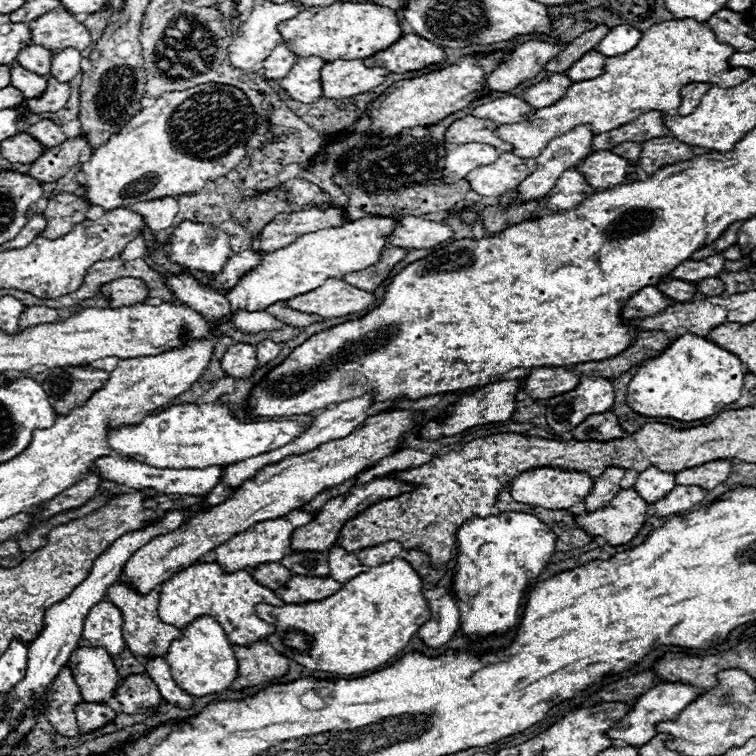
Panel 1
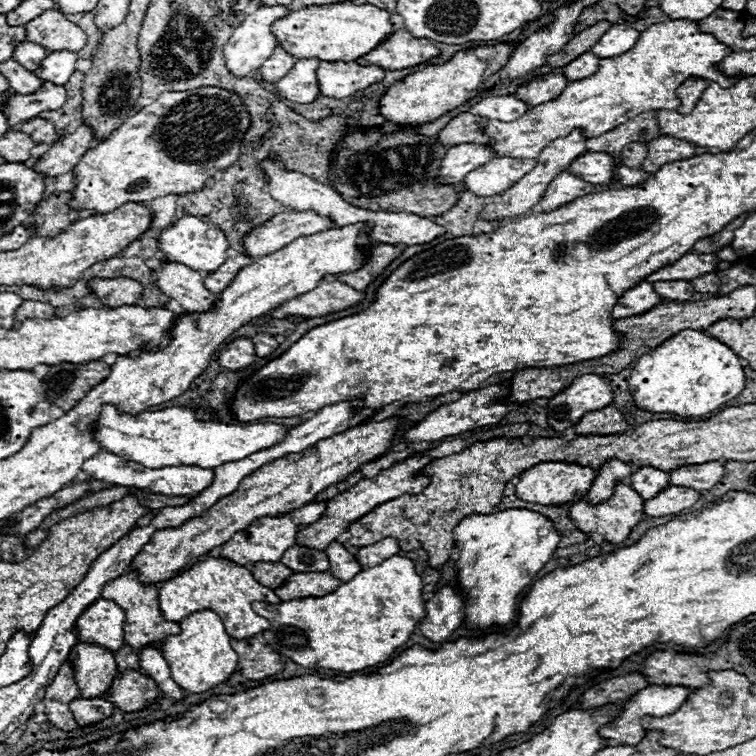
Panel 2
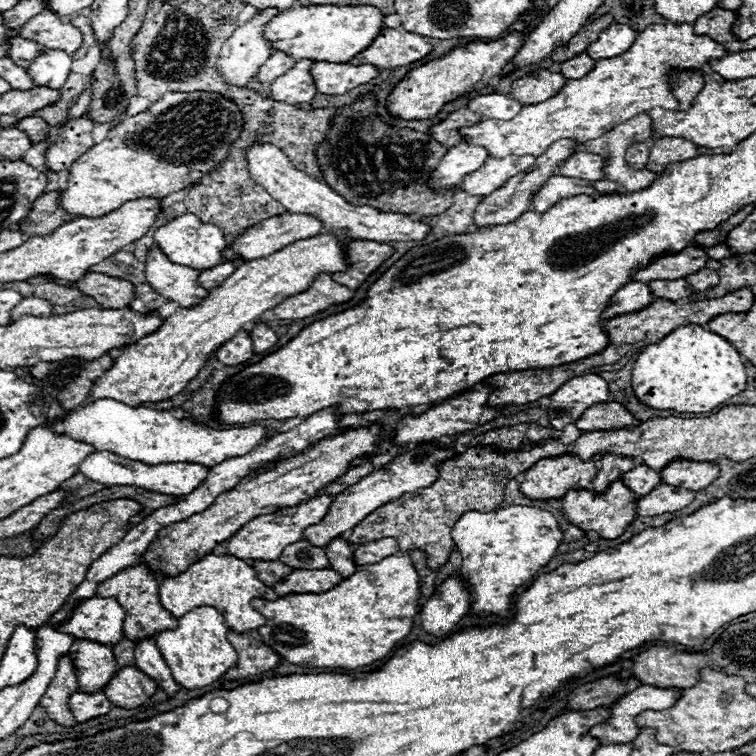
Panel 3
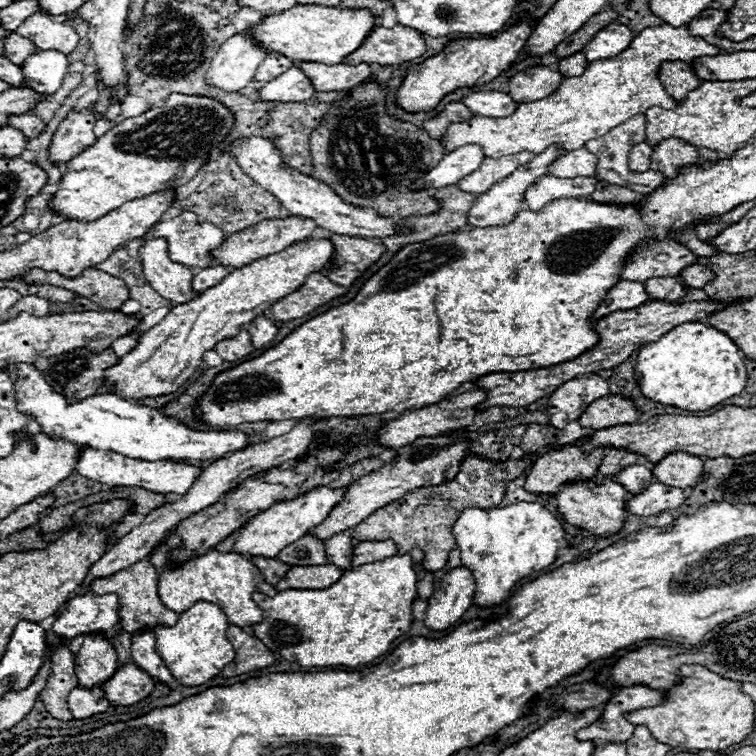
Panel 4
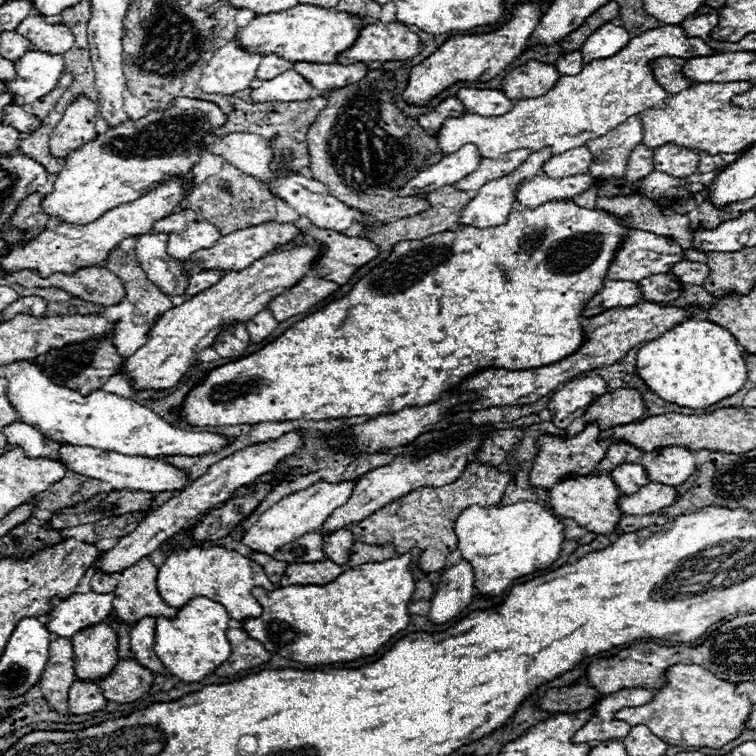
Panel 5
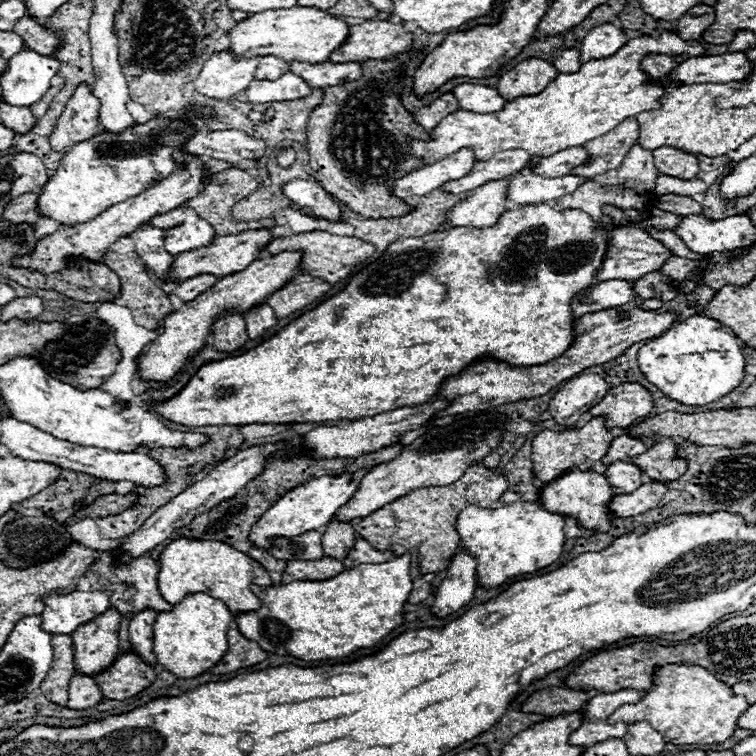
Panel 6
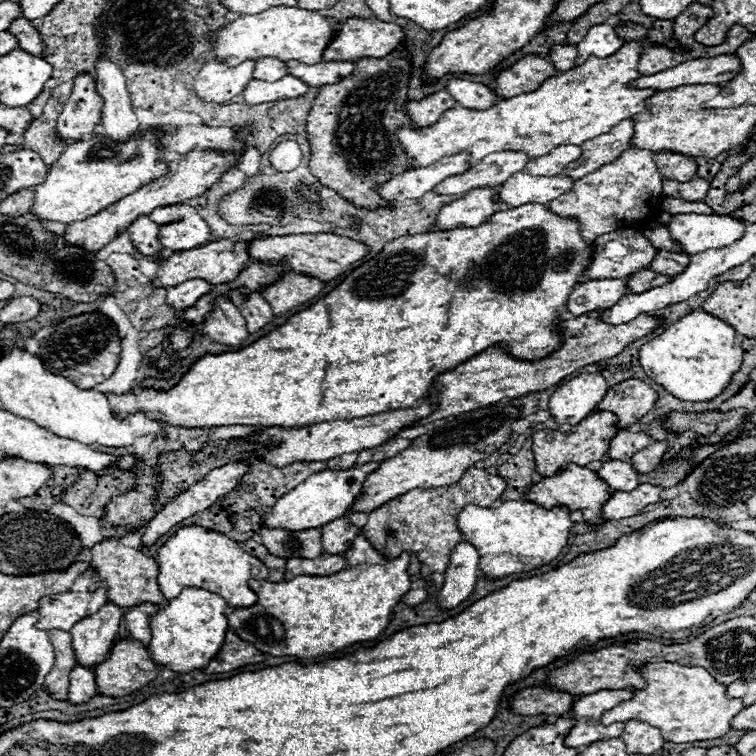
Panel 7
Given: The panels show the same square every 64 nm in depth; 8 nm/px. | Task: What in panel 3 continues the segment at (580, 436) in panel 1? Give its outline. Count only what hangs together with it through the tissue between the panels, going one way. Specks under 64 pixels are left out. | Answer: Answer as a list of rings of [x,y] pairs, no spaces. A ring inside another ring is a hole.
[[[618,402],[596,404],[576,420],[576,428],[582,432],[606,432],[632,426],[632,416]]]

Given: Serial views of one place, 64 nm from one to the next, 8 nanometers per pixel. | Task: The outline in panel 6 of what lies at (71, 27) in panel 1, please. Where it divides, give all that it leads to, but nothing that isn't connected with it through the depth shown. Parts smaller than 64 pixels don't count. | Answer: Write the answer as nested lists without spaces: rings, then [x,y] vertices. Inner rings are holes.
[[[24,16],[24,20],[20,20],[20,24],[16,24],[14,32],[18,36],[22,36],[24,42],[28,44],[28,48],[34,52],[54,54],[60,48],[58,34],[54,30],[38,24],[36,18],[32,18],[32,16]]]

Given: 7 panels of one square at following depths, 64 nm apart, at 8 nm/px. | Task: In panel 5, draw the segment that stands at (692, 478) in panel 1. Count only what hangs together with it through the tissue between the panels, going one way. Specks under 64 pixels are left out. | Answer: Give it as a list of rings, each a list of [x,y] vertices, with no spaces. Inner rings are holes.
[[[664,448],[660,454],[644,454],[642,466],[646,468],[650,482],[680,486],[696,472],[696,458],[684,448]]]

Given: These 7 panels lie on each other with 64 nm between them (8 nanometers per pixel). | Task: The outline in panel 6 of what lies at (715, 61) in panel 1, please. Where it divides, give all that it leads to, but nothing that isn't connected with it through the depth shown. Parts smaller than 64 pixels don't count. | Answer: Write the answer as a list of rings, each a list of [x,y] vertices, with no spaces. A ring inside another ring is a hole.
[[[660,30],[660,36],[640,36],[628,40],[616,56],[608,56],[603,59],[592,59],[588,64],[582,64],[576,74],[558,74],[556,80],[548,84],[548,88],[536,96],[520,96],[512,102],[506,104],[504,110],[494,112],[494,114],[478,114],[470,110],[458,110],[456,114],[448,114],[432,132],[430,132],[430,142],[412,142],[412,150],[416,156],[424,158],[426,164],[432,164],[436,160],[442,160],[444,156],[450,156],[458,152],[460,148],[472,148],[476,154],[476,160],[488,160],[498,152],[522,148],[530,156],[550,156],[560,150],[572,148],[572,146],[582,146],[588,140],[594,140],[612,128],[616,128],[620,122],[624,122],[630,116],[636,116],[638,112],[644,110],[658,110],[660,108],[660,98],[666,94],[662,86],[654,86],[652,78],[640,68],[642,60],[650,54],[668,54],[668,56],[702,56],[706,50],[698,40],[682,40],[676,32],[670,30]]]

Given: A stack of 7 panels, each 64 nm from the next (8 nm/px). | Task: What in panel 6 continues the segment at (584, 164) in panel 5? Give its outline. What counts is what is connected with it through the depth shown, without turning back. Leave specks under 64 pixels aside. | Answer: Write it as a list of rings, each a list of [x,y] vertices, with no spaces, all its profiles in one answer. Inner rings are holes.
[[[566,148],[564,152],[556,152],[552,156],[546,156],[540,160],[540,164],[536,162],[532,172],[546,176],[546,178],[558,178],[558,176],[566,176],[572,174],[572,170],[576,166],[584,166],[588,162],[588,152],[584,148]]]

